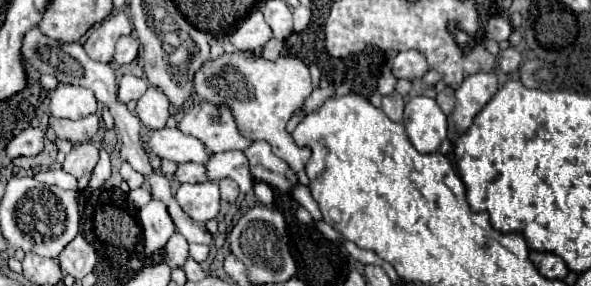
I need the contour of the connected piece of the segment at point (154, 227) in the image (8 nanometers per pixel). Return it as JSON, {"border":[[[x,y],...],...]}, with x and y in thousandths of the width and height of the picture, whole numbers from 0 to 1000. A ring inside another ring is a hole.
{"border":[[[261,696],[250,717],[237,724],[234,773],[240,794],[240,822],[244,822],[244,892],[257,906],[271,871],[281,864],[284,836],[298,815],[294,780],[288,773],[281,717]]]}

